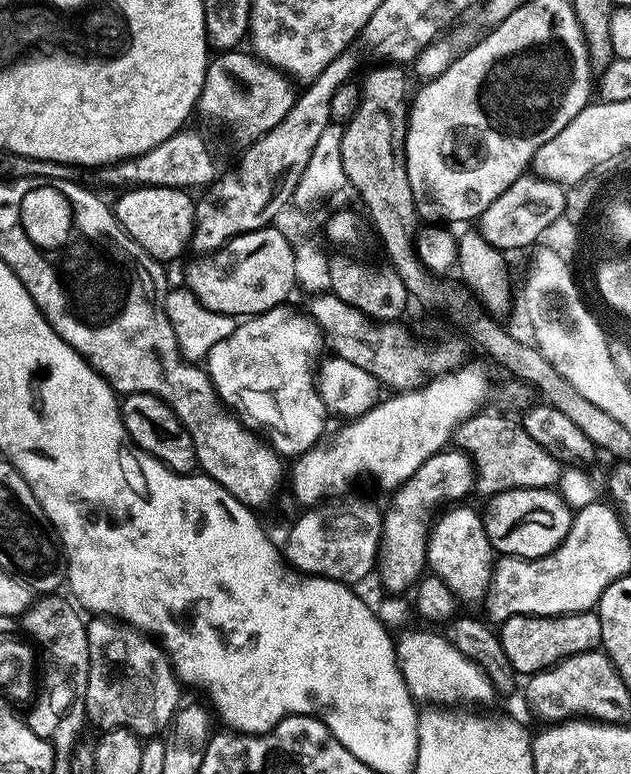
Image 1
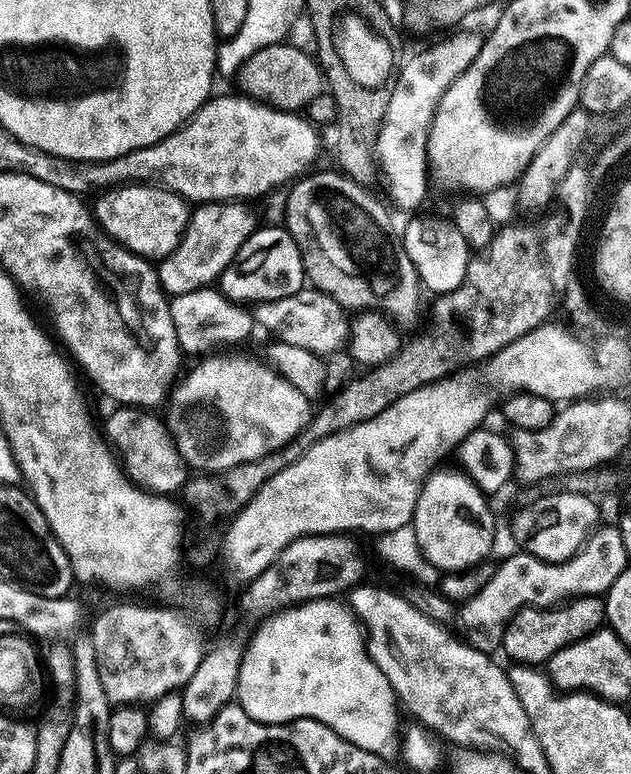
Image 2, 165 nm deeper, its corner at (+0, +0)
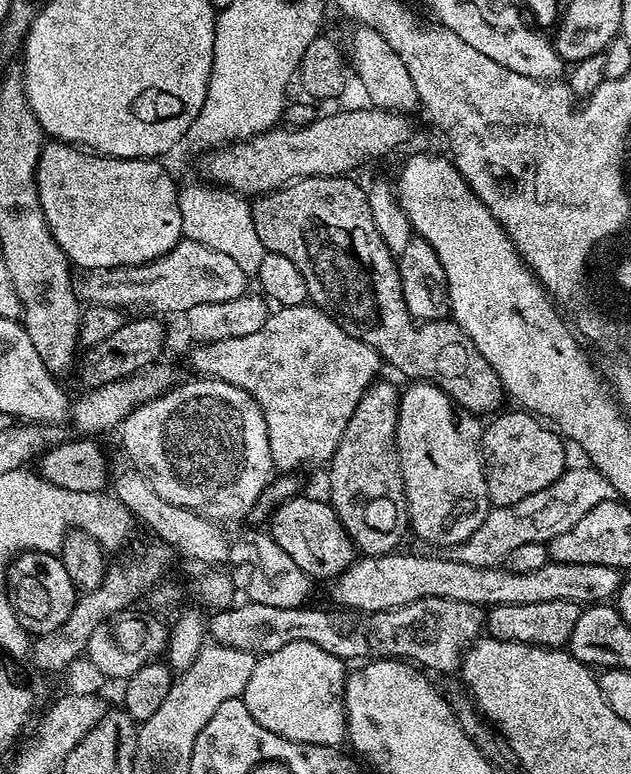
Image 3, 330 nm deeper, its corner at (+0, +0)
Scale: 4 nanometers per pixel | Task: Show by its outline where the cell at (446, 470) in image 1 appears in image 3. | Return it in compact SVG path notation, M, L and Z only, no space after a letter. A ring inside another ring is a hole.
M527 410L515 411L501 411L493 415L489 419L493 420L483 425L480 434L480 455L484 457L488 499L497 508L522 502L522 498L530 498L532 494L546 490L546 486L550 486L566 471L565 441L551 427L543 428L540 425L543 423L533 413Z

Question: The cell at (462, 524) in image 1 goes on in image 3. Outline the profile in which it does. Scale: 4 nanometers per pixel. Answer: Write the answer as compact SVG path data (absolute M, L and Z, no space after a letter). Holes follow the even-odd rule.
M412 382L407 385L408 389L400 392L400 409L398 410L398 426L396 427L396 453L400 459L400 469L402 470L402 478L404 479L404 489L406 490L406 502L408 503L408 523L411 531L417 532L422 539L428 544L437 544L440 548L451 550L456 545L466 542L466 538L470 538L470 534L474 534L474 530L478 530L478 526L482 526L482 522L486 518L490 507L488 499L488 487L486 486L486 478L484 477L484 457L480 455L480 434L482 424L473 413L465 412L463 408L454 403L438 384L429 384L427 382Z

